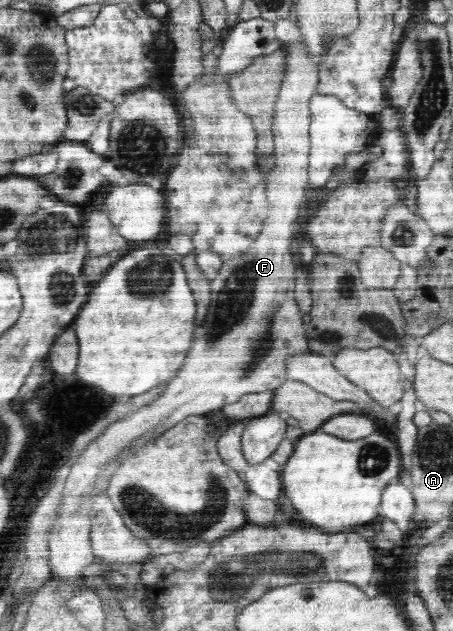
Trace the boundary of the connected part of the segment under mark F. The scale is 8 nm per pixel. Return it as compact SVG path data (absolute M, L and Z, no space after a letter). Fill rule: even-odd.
M274 171L268 175L266 193L270 209L262 233L248 253L226 261L212 281L210 311L205 315L204 323L194 331L194 347L190 349L184 367L168 381L166 391L156 401L108 424L74 459L63 485L57 518L50 530L50 580L74 583L83 577L82 569L86 565L96 562L90 549L90 519L94 516L90 499L107 492L114 471L123 462L122 453L128 451L138 437L151 433L157 438L190 416L222 410L246 394L278 389L288 379L286 361L292 355L310 353L302 313L294 299L297 268L290 251L294 225L306 201L306 183L308 181L294 179L278 181ZM280 189L292 193L278 193Z

